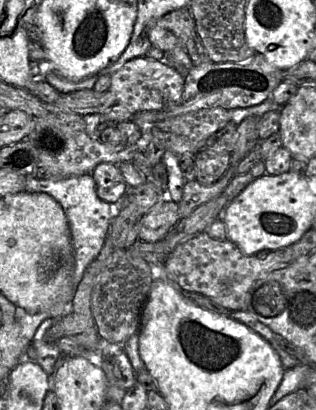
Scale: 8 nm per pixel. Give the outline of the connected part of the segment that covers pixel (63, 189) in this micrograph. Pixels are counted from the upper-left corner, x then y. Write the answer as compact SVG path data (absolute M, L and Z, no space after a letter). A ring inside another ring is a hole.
M91 174L64 178L37 179L26 176L24 191L47 193L62 207L70 228L72 244L75 251L75 268L73 277L73 295L77 285L89 264L100 253L111 220L115 217L115 207L101 200L96 194L96 183Z

